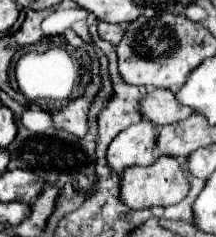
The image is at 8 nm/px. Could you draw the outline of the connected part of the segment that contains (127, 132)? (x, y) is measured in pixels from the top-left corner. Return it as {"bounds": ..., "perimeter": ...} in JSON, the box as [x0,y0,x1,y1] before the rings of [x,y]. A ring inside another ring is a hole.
{"bounds":[107,119,157,173],"perimeter":[[[143,119],[123,129],[109,145],[107,159],[117,173],[133,165],[153,165],[157,159],[157,127],[149,119]]]}

